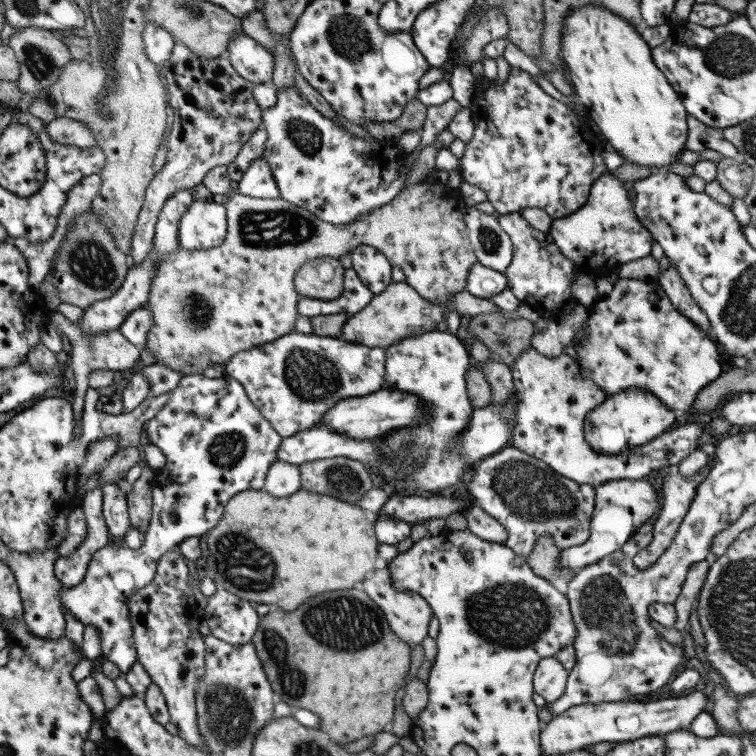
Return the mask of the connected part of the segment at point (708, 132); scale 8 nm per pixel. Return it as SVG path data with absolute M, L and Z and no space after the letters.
M690 115L687 116L687 127L686 149L700 153L702 150L710 148L710 150L720 152L724 159L733 159L736 154L739 154L736 147L723 137L722 128L706 126Z

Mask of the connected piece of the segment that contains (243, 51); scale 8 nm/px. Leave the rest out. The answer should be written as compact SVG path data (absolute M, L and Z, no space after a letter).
M244 34L234 36L228 42L226 58L234 71L242 78L256 84L271 84L274 76L274 57L254 38Z

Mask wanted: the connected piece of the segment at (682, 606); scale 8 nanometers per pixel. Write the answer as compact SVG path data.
M708 559L695 562L690 566L686 581L682 585L678 598L675 600L674 606L677 612L677 619L673 628L676 628L680 632L684 632L684 630L689 630L690 628L689 616L692 612L692 606L696 605L699 592L704 587L709 566Z

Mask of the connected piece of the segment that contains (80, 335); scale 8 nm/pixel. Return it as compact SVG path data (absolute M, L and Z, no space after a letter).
M53 312L51 323L60 328L72 345L72 372L76 379L76 391L74 393L74 402L71 404L71 409L74 419L74 438L82 437L82 415L84 412L85 395L89 389L89 377L96 370L102 370L107 373L126 370L132 368L141 360L140 349L132 344L119 330L109 330L105 333L95 335L85 335L81 329L81 322L72 321L64 318L60 312Z

